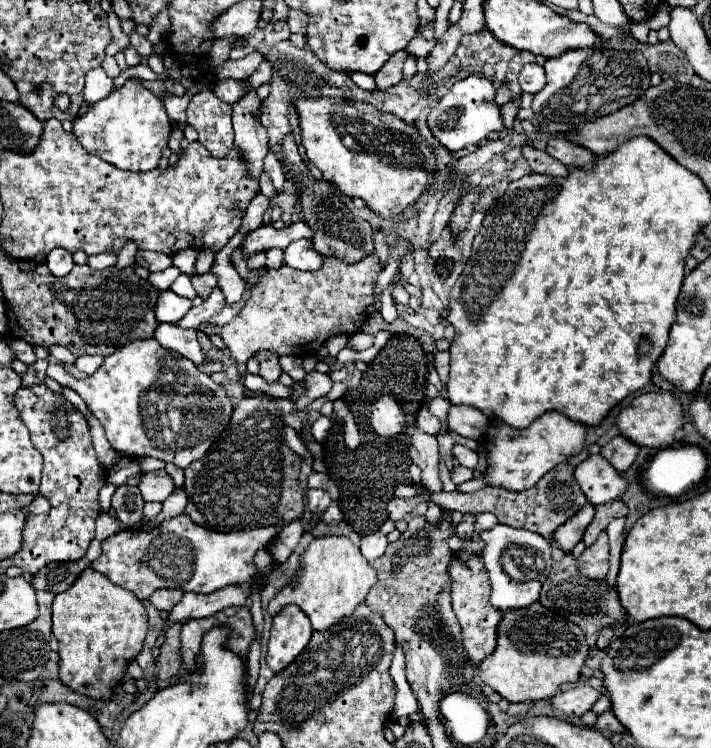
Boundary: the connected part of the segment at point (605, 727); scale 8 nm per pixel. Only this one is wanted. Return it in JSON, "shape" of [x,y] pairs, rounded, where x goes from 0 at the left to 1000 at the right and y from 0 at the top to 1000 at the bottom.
{"shape":[[[848,952],[848,955],[842,955],[842,957],[840,957],[840,965],[837,965],[834,973],[842,976],[842,979],[879,979],[876,968],[873,968],[859,952]]]}

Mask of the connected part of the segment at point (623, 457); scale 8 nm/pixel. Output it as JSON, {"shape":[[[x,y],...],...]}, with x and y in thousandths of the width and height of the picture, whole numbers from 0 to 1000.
{"shape":[[[865,583],[859,591],[854,591],[845,599],[845,610],[868,628],[868,631],[879,631],[896,612],[899,596],[893,596],[890,591],[879,588],[876,583]]]}

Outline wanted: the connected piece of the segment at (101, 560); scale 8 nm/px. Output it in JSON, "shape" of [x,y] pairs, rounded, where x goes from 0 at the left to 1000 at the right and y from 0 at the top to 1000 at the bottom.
{"shape":[[[263,687],[235,693],[204,711],[195,706],[170,709],[145,722],[145,741],[131,749],[131,759],[148,767],[159,781],[184,789],[195,802],[204,802],[221,786],[252,786],[257,791],[300,793],[322,781],[350,781],[359,767],[356,743],[364,730],[381,725],[401,701],[390,698],[373,706],[353,706],[336,711],[291,709]]]}

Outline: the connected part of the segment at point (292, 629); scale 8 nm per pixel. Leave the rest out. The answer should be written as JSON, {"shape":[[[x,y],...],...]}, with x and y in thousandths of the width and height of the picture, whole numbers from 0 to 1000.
{"shape":[[[401,813],[384,826],[381,853],[376,861],[376,888],[384,898],[404,893],[435,861],[440,837],[421,813]]]}

